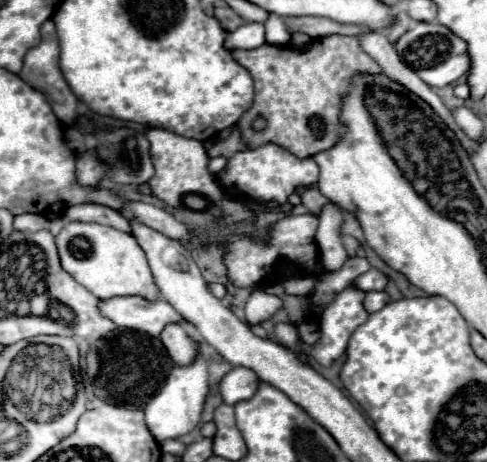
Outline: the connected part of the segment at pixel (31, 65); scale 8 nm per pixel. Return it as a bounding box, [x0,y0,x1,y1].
[20,19,78,125]

